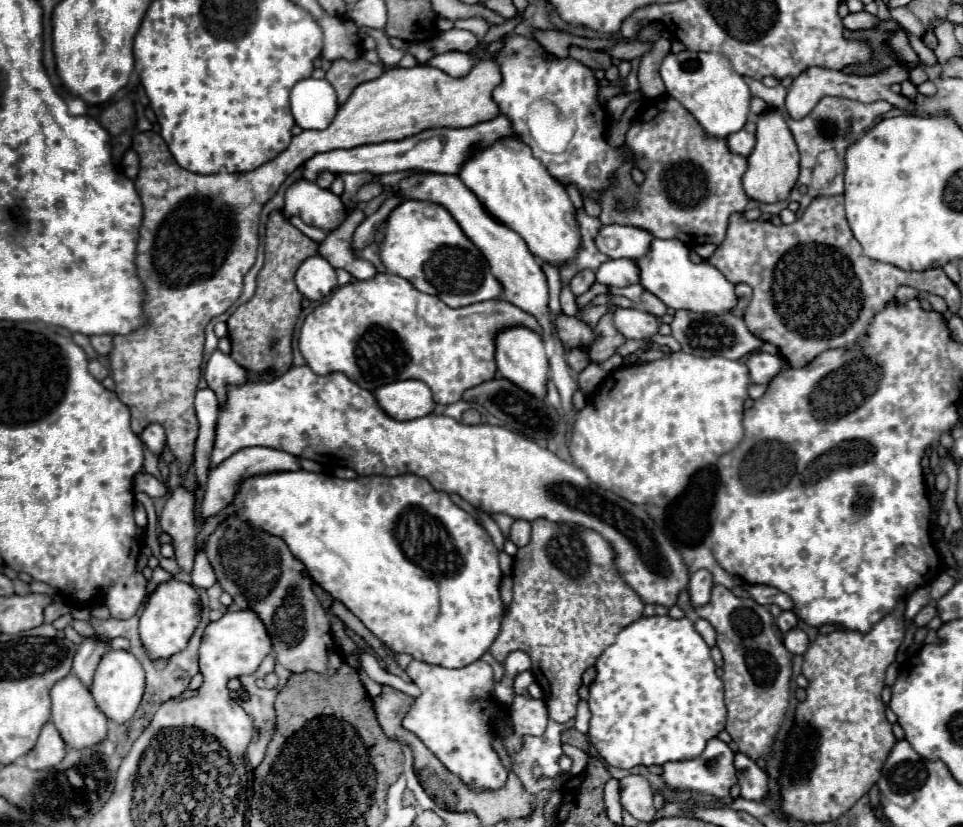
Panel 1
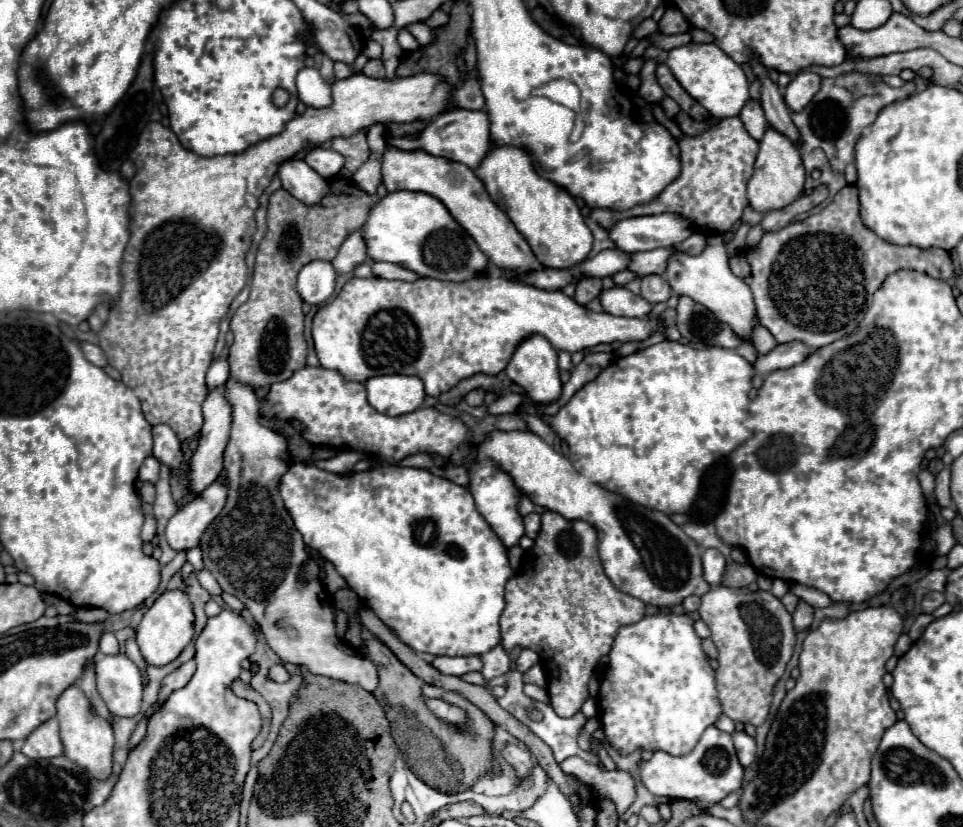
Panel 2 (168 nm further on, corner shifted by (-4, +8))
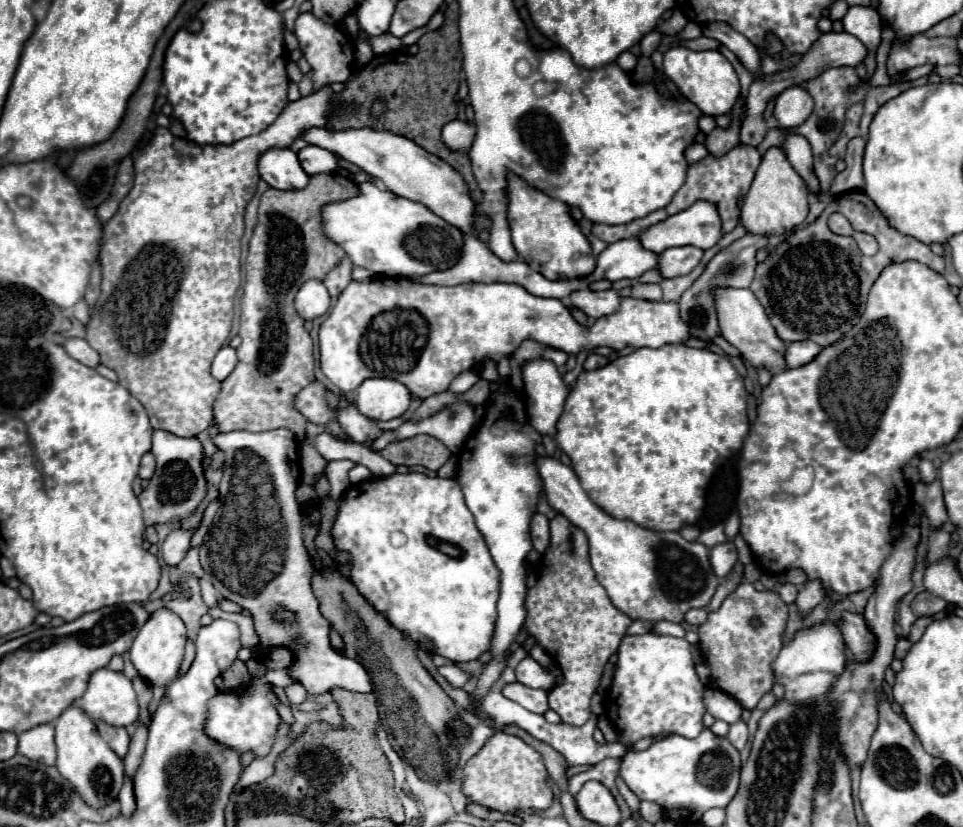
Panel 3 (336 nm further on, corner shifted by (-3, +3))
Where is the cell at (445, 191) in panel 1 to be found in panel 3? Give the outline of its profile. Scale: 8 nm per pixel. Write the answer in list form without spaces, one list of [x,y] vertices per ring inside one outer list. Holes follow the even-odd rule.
[[[311,128],[303,134],[303,140],[337,154],[347,162],[357,164],[361,170],[381,180],[389,192],[425,204],[431,212],[435,212],[437,216],[441,216],[461,232],[471,232],[471,234],[475,232],[473,228],[475,202],[469,196],[469,188],[463,176],[445,160],[417,146],[413,140],[393,132],[377,132],[369,128],[343,130],[343,132],[335,132],[327,128]]]

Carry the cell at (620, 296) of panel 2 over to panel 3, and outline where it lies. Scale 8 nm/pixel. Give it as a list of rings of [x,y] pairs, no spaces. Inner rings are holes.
[[[579,290],[573,292],[569,298],[563,300],[565,306],[581,308],[587,316],[599,318],[599,316],[609,316],[619,310],[621,296],[615,290],[605,290],[605,292],[593,292],[593,290]]]

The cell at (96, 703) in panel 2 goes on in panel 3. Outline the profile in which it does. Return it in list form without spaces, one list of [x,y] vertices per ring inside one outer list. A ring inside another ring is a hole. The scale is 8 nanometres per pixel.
[[[97,720],[97,730],[99,734],[107,740],[107,744],[111,746],[111,750],[119,756],[119,758],[125,758],[127,754],[127,746],[129,746],[129,734],[125,728],[121,726],[111,726],[111,724],[103,724],[101,720]]]

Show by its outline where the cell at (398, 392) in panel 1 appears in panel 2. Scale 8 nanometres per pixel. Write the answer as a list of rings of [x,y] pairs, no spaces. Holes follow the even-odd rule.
[[[380,375],[366,383],[368,403],[384,415],[404,415],[416,411],[424,401],[424,385],[418,377]]]

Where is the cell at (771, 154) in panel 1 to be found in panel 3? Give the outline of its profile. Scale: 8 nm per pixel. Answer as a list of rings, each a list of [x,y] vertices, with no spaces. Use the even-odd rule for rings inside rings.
[[[769,148],[763,154],[763,160],[751,184],[751,190],[745,196],[745,202],[741,208],[741,224],[751,234],[783,234],[799,226],[807,218],[807,212],[809,212],[807,196],[809,196],[807,184],[791,168],[785,152],[781,148]]]

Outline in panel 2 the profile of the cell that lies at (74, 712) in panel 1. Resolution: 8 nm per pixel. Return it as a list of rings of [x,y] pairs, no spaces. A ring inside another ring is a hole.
[[[78,685],[68,687],[60,699],[56,701],[56,719],[60,723],[60,739],[64,745],[64,755],[76,763],[78,767],[82,767],[84,771],[90,773],[90,777],[98,779],[98,781],[106,781],[112,773],[112,751],[114,751],[114,733],[112,727],[108,723],[104,723],[104,719],[100,719],[86,695],[80,691]]]

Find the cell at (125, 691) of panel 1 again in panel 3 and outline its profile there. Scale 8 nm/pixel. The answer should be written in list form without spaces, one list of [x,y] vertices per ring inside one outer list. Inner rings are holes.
[[[109,668],[93,672],[81,698],[81,708],[91,720],[103,720],[113,726],[127,726],[139,718],[139,704],[131,680],[123,672]]]

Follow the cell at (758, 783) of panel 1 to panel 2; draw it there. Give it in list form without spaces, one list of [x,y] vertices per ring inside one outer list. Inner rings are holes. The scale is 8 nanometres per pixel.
[[[734,731],[732,739],[734,739],[734,745],[736,745],[736,753],[738,753],[740,763],[744,767],[750,767],[756,759],[756,741],[746,731]]]

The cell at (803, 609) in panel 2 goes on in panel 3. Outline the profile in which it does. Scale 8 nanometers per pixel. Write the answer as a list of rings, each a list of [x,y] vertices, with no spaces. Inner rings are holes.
[[[809,580],[801,590],[799,590],[799,596],[795,600],[795,606],[797,606],[797,612],[799,616],[807,616],[811,614],[811,610],[821,604],[825,598],[825,590],[821,586],[819,580]]]

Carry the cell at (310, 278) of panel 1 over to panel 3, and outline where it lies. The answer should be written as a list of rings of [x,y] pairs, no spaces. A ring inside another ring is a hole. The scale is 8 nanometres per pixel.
[[[307,280],[297,296],[295,296],[295,310],[303,320],[313,320],[323,316],[331,304],[331,296],[321,280]]]

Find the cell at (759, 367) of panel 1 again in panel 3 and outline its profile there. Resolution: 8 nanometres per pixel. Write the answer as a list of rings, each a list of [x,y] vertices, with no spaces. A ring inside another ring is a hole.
[[[801,340],[801,342],[789,344],[787,352],[785,352],[785,364],[787,364],[787,368],[799,368],[799,366],[811,362],[819,352],[821,352],[821,346],[811,340]]]

